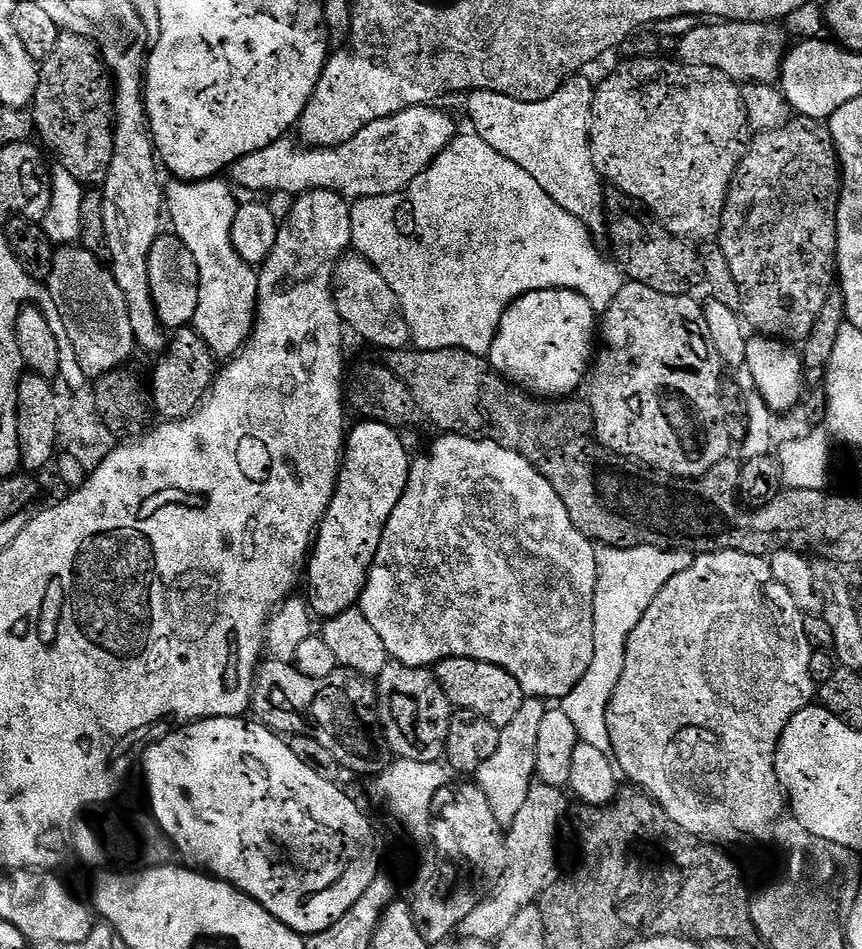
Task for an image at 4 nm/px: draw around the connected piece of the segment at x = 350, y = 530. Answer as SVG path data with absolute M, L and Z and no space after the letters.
M373 420L351 425L344 441L344 458L334 498L316 529L306 565L306 603L317 617L337 616L357 607L368 581L368 569L378 554L382 534L394 506L408 485L410 455L395 428Z

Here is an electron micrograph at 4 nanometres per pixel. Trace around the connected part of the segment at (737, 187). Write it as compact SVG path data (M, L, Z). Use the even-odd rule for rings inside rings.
M796 114L793 115L791 122L786 126L769 132L758 132L751 137L728 191L718 237L722 254L726 254L726 262L730 262L734 282L738 282L738 290L742 301L742 316L749 329L756 328L752 330L755 330L761 336L770 336L785 342L803 342L810 334L810 330L814 330L814 322L818 318L818 314L822 314L822 306L826 304L826 298L834 291L834 277L836 276L836 211L840 201L841 187L840 159L836 157L836 147L832 141L832 135L828 132L827 123L812 120L809 116Z

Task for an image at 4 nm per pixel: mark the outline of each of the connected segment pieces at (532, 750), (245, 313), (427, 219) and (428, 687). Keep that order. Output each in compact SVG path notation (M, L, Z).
M535 698L525 699L522 710L518 710L514 722L500 729L498 750L490 754L486 762L474 773L475 783L483 790L497 820L497 825L507 828L514 817L522 810L530 786L536 776L536 750L538 748L538 729L542 722L542 714L546 710L545 701Z
M224 178L211 180L169 179L164 188L167 215L172 215L171 231L194 254L198 262L200 289L198 308L191 327L210 346L213 356L232 358L248 342L256 322L256 299L260 277L232 245L232 223L238 207L237 193Z
M475 134L467 135L456 135L442 150L442 154L434 158L432 165L422 174L418 174L418 178L414 178L414 182L410 182L410 186L406 186L400 192L355 201L351 205L351 247L377 268L378 273L386 278L387 285L397 295L401 313L409 324L411 343L415 347L464 348L475 356L487 357L498 326L502 322L502 314L518 297L538 290L565 288L582 294L582 298L586 298L586 302L590 302L593 308L603 310L610 302L614 302L618 290L626 283L626 280L619 267L611 259L604 260L603 254L596 249L597 241L586 230L586 226L582 226L582 222L578 222L574 214L566 214L566 210L562 210L562 206L558 206L558 202L554 202L554 198L550 198L550 194L546 194L546 190L542 190L542 186L538 186L538 182L534 182L534 178L530 178L526 170L522 170L522 166L517 166L514 162L510 162L510 158L498 154L494 146L486 146L486 142L482 142L482 138L478 138Z
M389 659L388 664L382 666L379 676L375 677L374 683L378 689L378 715L381 725L386 726L390 740L392 735L393 742L400 744L395 755L429 764L441 759L444 756L452 716L442 716L446 712L444 704L448 699L442 686L438 686L435 671L431 667L415 668Z

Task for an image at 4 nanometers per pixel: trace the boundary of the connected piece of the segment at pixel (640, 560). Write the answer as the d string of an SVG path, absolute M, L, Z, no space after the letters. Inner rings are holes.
M650 546L641 548L597 547L598 582L594 594L594 658L590 662L590 670L586 670L586 674L578 682L578 686L574 686L574 690L570 690L570 694L563 697L558 704L558 707L566 714L566 718L570 718L570 723L574 726L581 744L589 744L595 746L597 750L611 753L608 703L618 686L618 678L622 678L622 666L626 666L626 642L630 638L634 626L638 626L638 622L642 622L642 614L646 614L646 610L650 610L650 602L654 602L654 598L662 590L662 586L666 586L666 582L670 582L670 578L682 574L682 570L691 566L693 559L694 556L691 552L651 548Z

